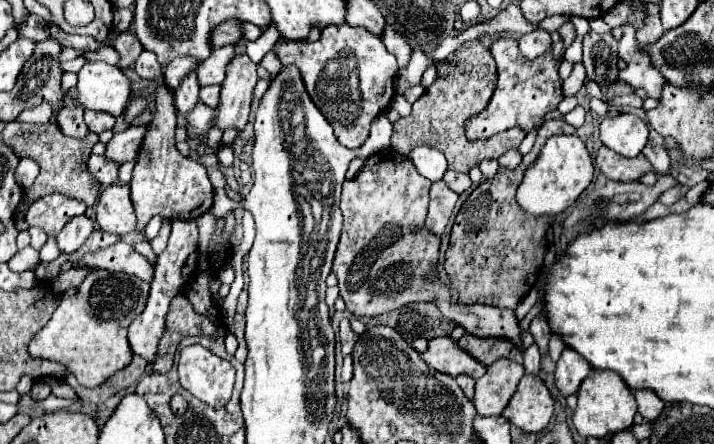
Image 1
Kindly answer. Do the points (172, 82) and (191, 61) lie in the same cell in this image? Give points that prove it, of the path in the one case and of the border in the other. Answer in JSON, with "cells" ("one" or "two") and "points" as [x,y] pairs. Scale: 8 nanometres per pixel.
{"cells":"one","points":[[178,71]]}

